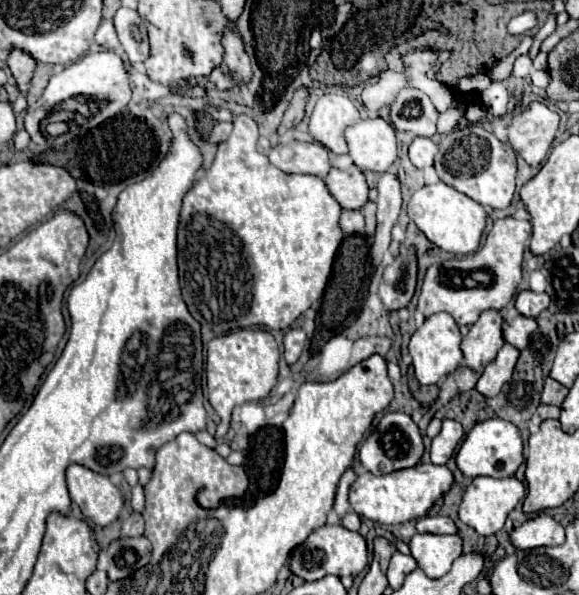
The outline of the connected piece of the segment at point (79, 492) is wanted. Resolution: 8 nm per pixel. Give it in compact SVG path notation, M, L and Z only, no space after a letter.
M71 465L67 469L67 487L83 517L95 525L111 525L123 509L119 489L107 477L83 465Z

